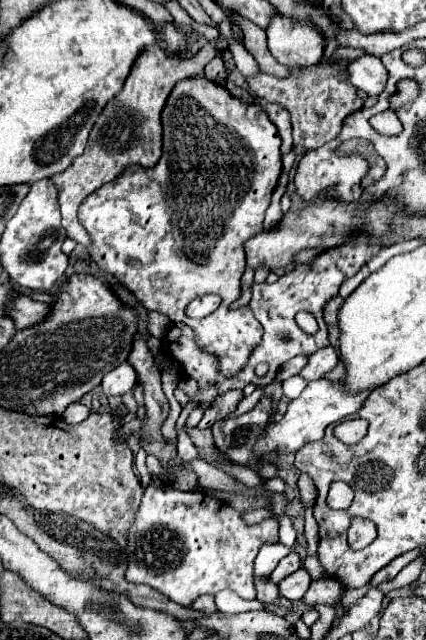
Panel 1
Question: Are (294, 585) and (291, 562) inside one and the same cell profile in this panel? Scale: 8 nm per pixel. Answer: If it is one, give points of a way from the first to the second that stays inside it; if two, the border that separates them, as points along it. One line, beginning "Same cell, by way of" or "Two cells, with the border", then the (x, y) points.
Two cells, with the border (278, 585), (279, 582), (281, 582), (281, 580), (288, 578), (290, 575), (293, 575), (297, 570), (299, 570), (299, 568), (302, 567)

